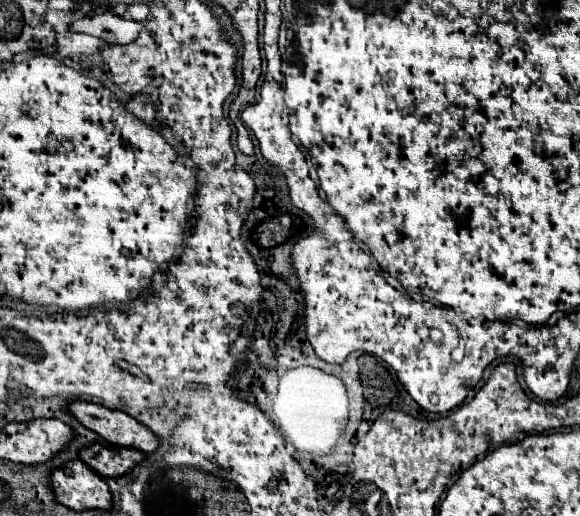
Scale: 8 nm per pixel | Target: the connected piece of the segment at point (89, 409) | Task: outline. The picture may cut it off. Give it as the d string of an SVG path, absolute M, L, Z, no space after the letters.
M70 401L66 407L84 427L92 429L100 437L104 437L108 443L120 445L120 447L134 447L142 453L152 453L158 447L158 437L138 423L134 417L112 411L96 403L86 401Z

